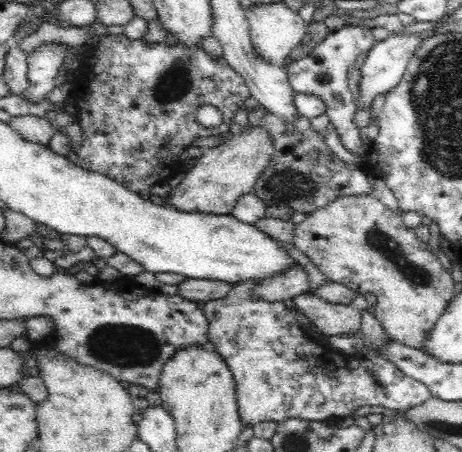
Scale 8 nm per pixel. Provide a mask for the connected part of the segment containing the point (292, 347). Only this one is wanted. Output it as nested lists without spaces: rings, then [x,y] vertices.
[[[253,280],[239,282],[234,286],[230,294],[227,294],[227,296],[217,301],[205,302],[205,306],[203,306],[202,309],[202,311],[205,313],[206,319],[209,321],[208,340],[214,344],[215,348],[217,348],[217,353],[219,353],[219,355],[225,359],[227,367],[229,367],[229,369],[231,369],[231,373],[233,373],[236,384],[236,401],[239,419],[241,419],[241,424],[243,427],[251,426],[251,428],[253,428],[260,422],[282,423],[288,418],[300,418],[307,421],[320,422],[329,420],[330,422],[335,422],[338,419],[349,417],[354,418],[354,412],[360,406],[384,406],[389,411],[406,411],[410,408],[413,408],[414,406],[423,404],[423,402],[425,402],[425,400],[430,397],[430,390],[427,388],[427,386],[411,377],[408,377],[407,375],[403,375],[403,373],[401,373],[391,362],[388,362],[384,359],[381,353],[381,348],[385,344],[381,344],[381,342],[387,342],[387,340],[390,340],[390,338],[388,338],[387,333],[384,332],[383,327],[380,325],[380,322],[377,320],[377,318],[375,318],[372,310],[368,311],[367,309],[363,309],[361,311],[361,324],[359,324],[359,329],[361,333],[363,333],[366,343],[360,357],[358,357],[356,361],[353,362],[350,357],[344,356],[344,354],[341,354],[339,351],[335,351],[328,345],[325,345],[324,343],[319,342],[317,339],[312,338],[295,317],[295,313],[293,313],[291,310],[289,303],[283,301],[265,302],[259,299],[259,297],[253,293],[253,290],[255,290],[257,286],[261,286],[261,282],[263,281]]]

